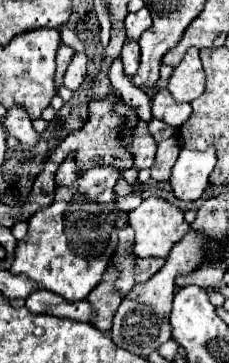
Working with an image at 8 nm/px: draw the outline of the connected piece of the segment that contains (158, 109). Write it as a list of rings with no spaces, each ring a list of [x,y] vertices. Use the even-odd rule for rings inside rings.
[[[160,88],[152,98],[152,116],[170,126],[182,126],[190,118],[190,114],[190,104],[176,102],[170,92],[166,92],[166,88]]]

